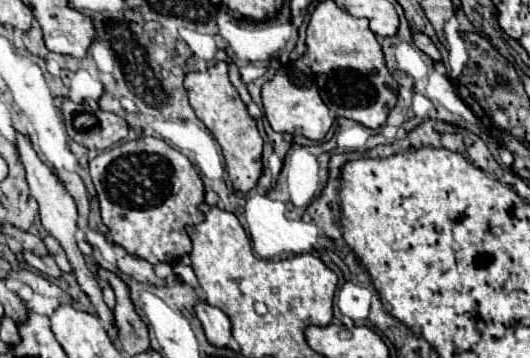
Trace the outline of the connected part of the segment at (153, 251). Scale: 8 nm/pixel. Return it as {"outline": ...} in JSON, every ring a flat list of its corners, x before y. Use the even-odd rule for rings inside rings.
{"outline":[[138,137,94,157,90,161,90,175,98,193,96,197,100,201,102,221,110,229,110,239,114,243,120,243,128,253,138,255,152,265,162,261,176,263,182,255,192,251,192,241,186,233,186,227,196,225,204,217,198,211,198,205,204,201,204,185,186,155,170,147,160,137]]}

